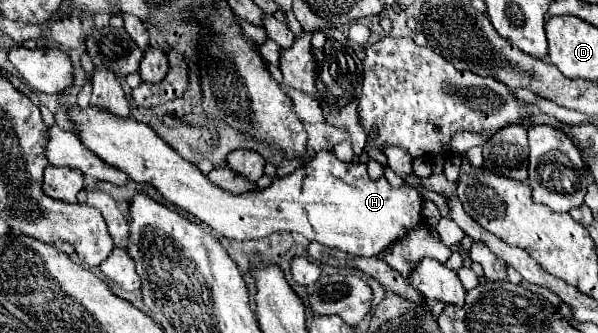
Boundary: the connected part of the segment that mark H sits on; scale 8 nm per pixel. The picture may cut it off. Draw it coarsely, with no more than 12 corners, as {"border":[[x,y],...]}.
{"border":[[72,108],[82,144],[228,240],[298,232],[380,258],[416,188],[318,152],[264,190],[214,186],[156,132]]}

